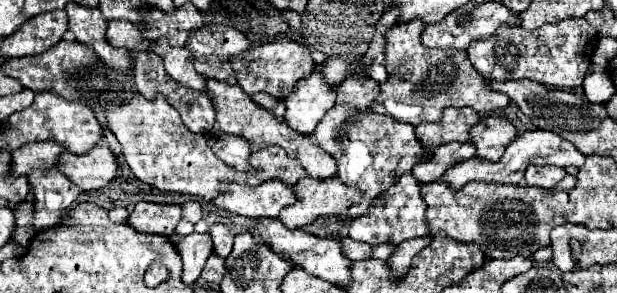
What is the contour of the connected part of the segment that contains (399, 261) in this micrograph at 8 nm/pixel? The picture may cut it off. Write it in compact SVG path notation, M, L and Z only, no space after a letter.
M428 235L428 237L414 237L414 239L408 239L408 241L400 243L400 245L396 247L394 255L388 259L388 265L390 265L392 271L394 271L394 277L402 277L404 271L408 271L412 257L414 257L420 249L428 247L430 241L432 241L432 237Z

